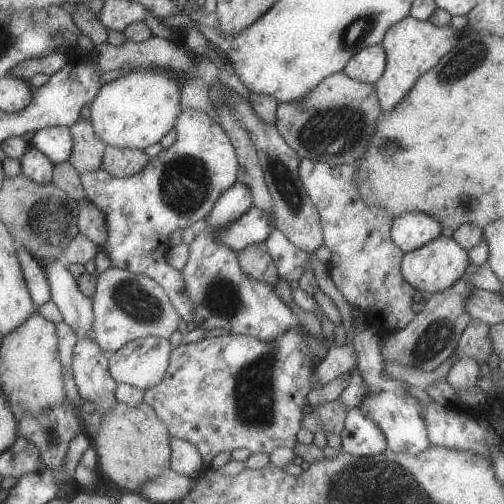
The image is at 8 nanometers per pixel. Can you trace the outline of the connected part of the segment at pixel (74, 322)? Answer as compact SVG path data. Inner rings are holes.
M60 258L44 264L51 300L58 306L64 323L72 327L79 339L92 337L92 300L82 294L67 265Z

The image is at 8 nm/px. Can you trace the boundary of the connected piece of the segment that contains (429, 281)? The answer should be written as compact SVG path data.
M441 235L417 250L406 252L400 264L400 272L412 288L434 295L454 286L466 274L468 266L470 266L468 251L464 250L453 237L445 238Z

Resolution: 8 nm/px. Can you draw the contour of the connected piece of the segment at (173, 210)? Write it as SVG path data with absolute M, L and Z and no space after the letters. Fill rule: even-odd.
M184 109L176 122L176 142L163 149L138 174L128 177L111 176L106 170L79 174L86 199L106 218L106 247L112 267L148 276L158 282L179 316L192 322L192 300L180 271L166 260L170 234L176 230L196 228L202 223L220 196L237 182L236 150L222 129L206 112Z

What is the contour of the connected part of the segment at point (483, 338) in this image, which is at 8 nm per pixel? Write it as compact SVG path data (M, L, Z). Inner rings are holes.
M471 320L460 338L457 350L453 354L453 362L464 358L464 356L470 356L478 363L486 363L494 353L488 332L490 332L490 325L480 322L480 320Z

